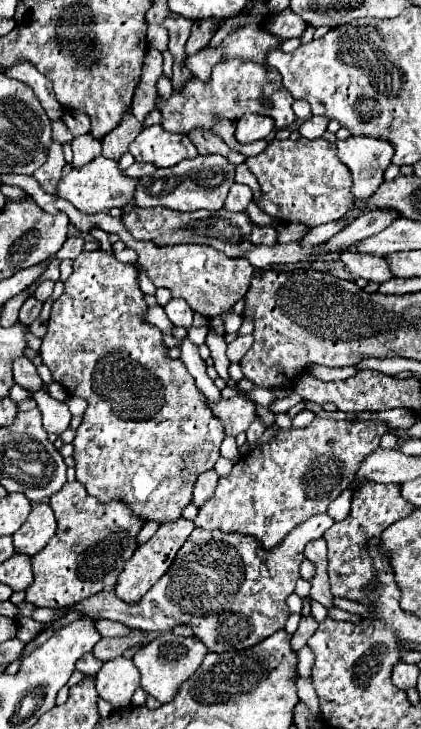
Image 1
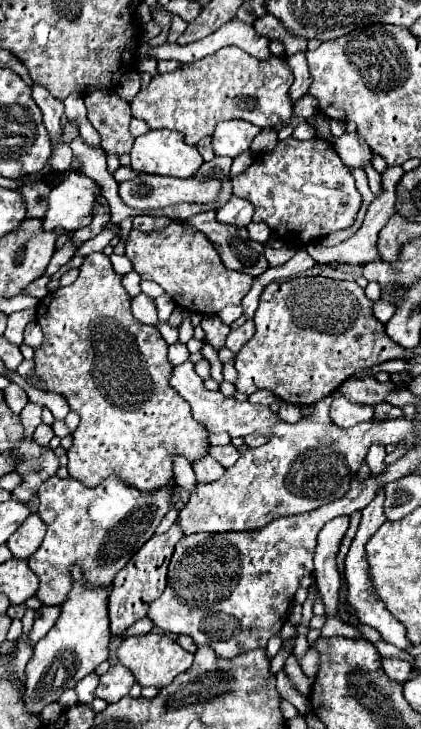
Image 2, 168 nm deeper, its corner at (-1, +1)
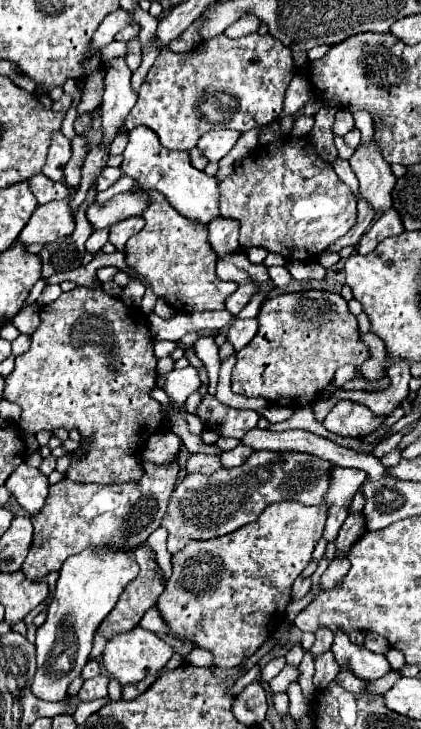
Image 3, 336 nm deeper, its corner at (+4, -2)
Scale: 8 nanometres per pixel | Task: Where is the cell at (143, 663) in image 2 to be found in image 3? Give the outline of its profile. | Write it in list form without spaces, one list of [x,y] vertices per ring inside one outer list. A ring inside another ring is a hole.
[[[134,627],[130,633],[110,639],[110,643],[102,653],[102,663],[106,671],[112,677],[116,677],[122,685],[132,685],[142,681],[148,675],[158,675],[166,667],[172,655],[174,655],[174,649],[166,641],[162,641],[156,633],[150,633],[142,627]]]

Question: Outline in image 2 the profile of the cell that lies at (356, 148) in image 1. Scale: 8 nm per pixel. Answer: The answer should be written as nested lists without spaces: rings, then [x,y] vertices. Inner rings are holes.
[[[345,132],[341,138],[335,138],[333,148],[345,166],[361,168],[363,164],[371,162],[371,148],[357,132]]]

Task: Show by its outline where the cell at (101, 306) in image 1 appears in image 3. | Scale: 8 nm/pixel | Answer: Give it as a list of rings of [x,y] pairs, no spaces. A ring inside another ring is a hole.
[[[102,285],[96,287],[74,287],[68,293],[62,293],[56,301],[52,301],[50,305],[42,305],[40,307],[40,325],[32,335],[32,345],[30,349],[16,357],[16,367],[14,371],[6,377],[6,387],[4,387],[4,399],[12,401],[16,405],[22,407],[22,429],[26,433],[38,433],[42,429],[54,431],[56,427],[64,427],[64,429],[78,429],[80,431],[80,443],[76,451],[70,451],[68,455],[72,457],[70,467],[66,471],[66,479],[74,481],[74,483],[122,483],[122,481],[140,481],[144,475],[144,467],[142,467],[142,453],[140,449],[146,445],[148,437],[158,433],[158,429],[164,429],[166,425],[166,417],[164,417],[164,407],[150,395],[152,389],[156,387],[156,357],[154,357],[154,339],[148,331],[148,321],[146,315],[138,309],[138,307],[128,307],[124,305],[124,301],[120,297],[112,297],[108,295]]]

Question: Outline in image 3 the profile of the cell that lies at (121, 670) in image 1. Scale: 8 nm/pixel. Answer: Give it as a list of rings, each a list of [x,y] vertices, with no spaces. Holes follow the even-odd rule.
[[[102,673],[94,679],[84,681],[80,693],[78,693],[78,701],[96,701],[96,699],[106,699],[108,697],[108,681],[110,675]]]

